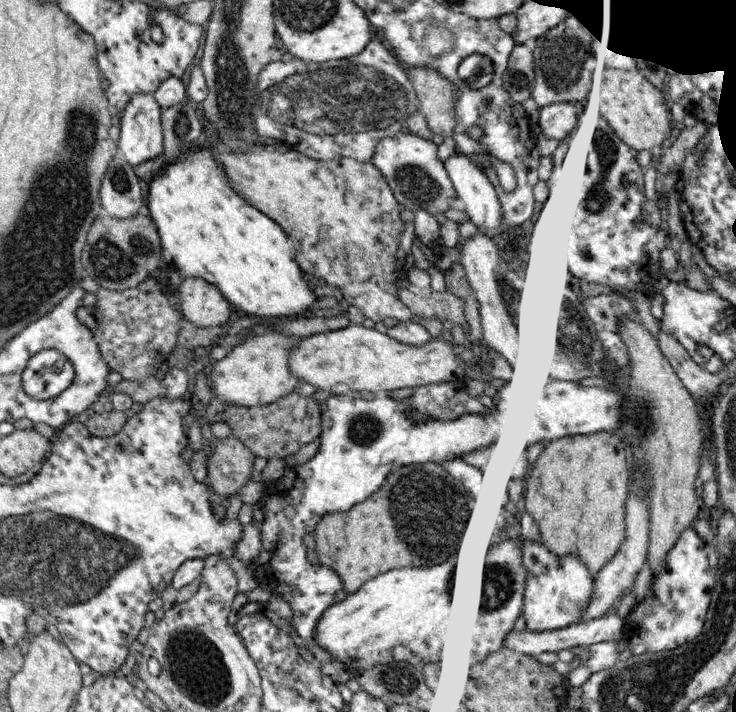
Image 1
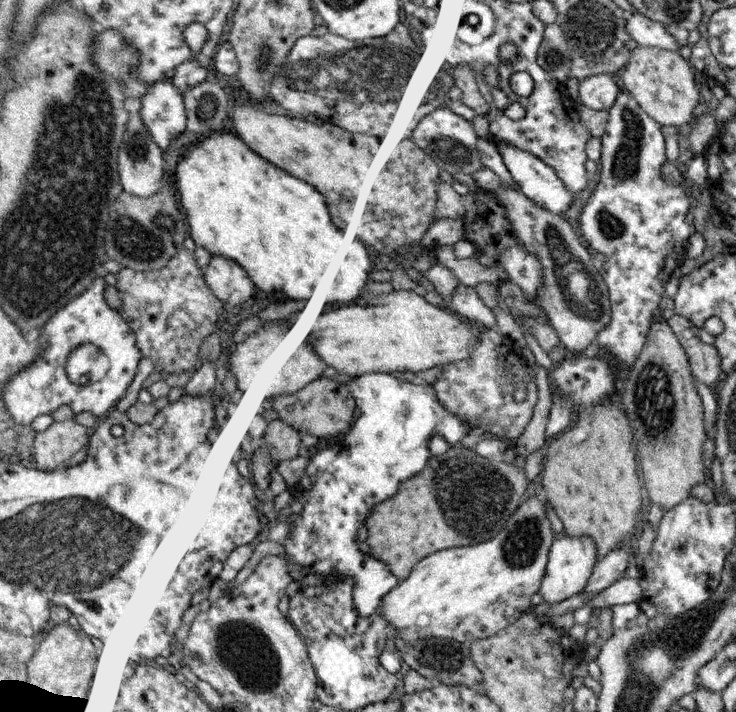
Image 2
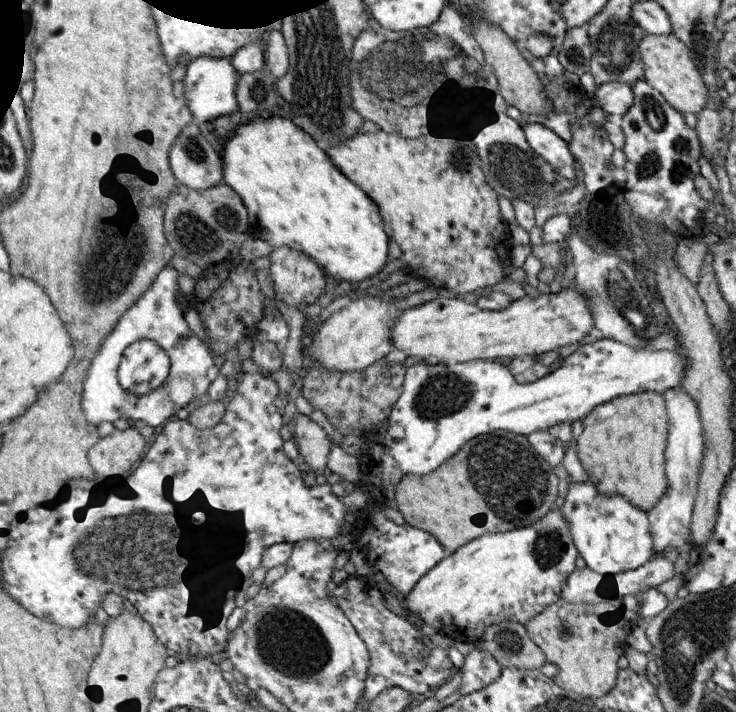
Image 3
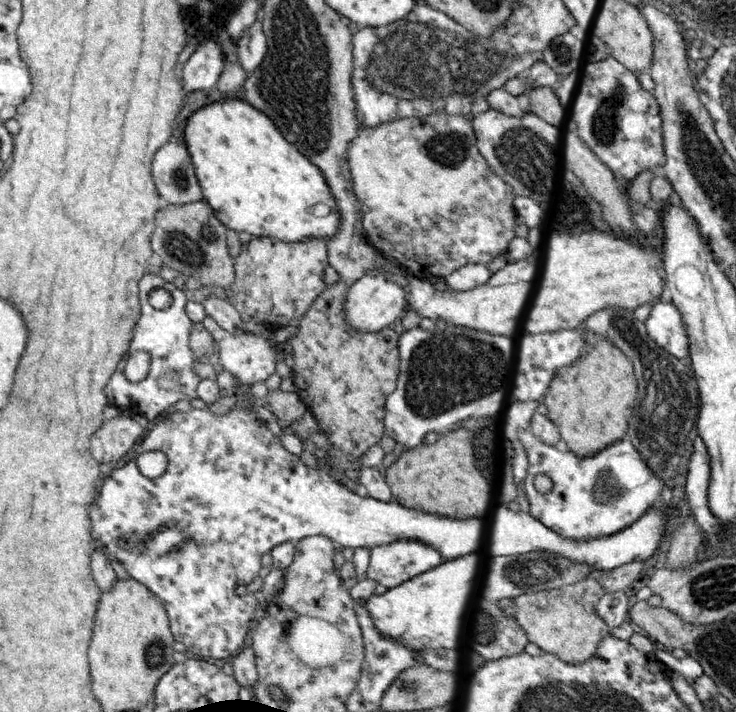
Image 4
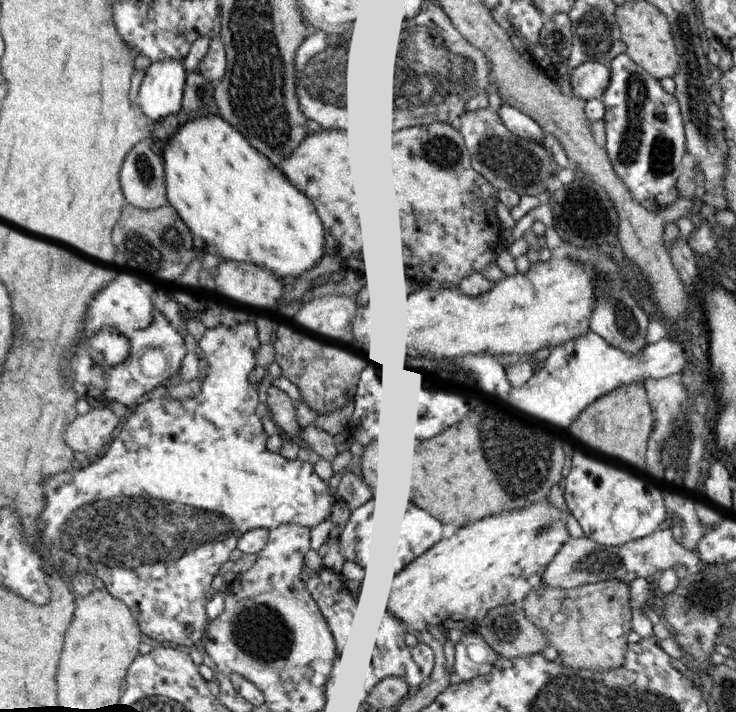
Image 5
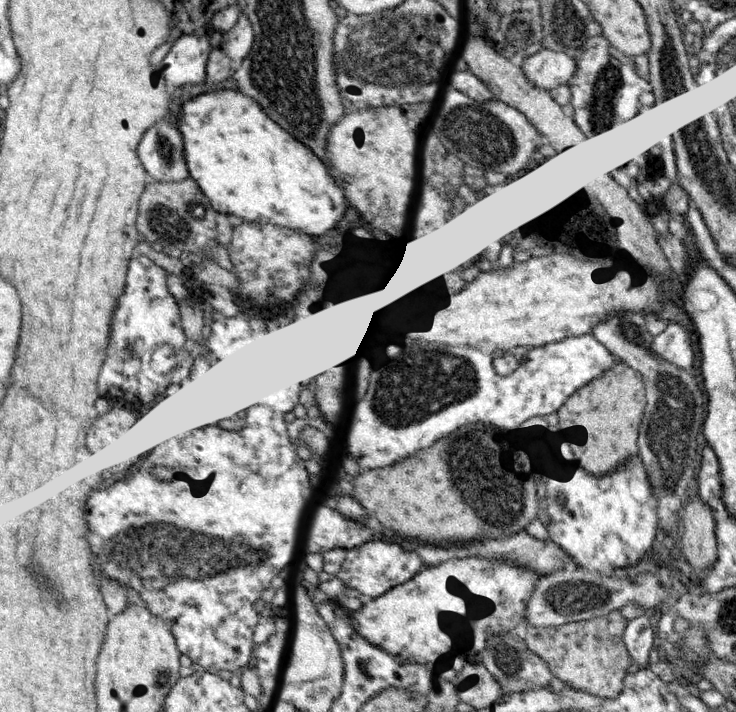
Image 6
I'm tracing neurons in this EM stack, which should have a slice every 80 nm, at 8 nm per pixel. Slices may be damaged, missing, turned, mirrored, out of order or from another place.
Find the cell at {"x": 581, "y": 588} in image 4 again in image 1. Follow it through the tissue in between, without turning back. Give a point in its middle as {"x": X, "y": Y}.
{"x": 512, "y": 699}

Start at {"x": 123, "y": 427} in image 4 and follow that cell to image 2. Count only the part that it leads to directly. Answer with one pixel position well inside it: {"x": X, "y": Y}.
{"x": 53, "y": 446}

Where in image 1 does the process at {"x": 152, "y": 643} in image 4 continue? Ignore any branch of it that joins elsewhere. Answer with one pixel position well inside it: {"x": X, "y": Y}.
{"x": 40, "y": 695}

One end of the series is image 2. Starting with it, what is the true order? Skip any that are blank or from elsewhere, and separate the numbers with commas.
2, 1, 3, 5, 6, 4

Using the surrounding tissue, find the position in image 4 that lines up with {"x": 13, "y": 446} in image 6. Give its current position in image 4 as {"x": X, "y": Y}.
{"x": 13, "y": 450}

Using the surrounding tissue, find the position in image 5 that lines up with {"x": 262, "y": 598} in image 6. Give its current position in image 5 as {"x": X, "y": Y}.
{"x": 226, "y": 571}

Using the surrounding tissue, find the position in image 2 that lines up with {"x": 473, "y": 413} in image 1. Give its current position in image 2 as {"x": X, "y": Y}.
{"x": 517, "y": 394}

